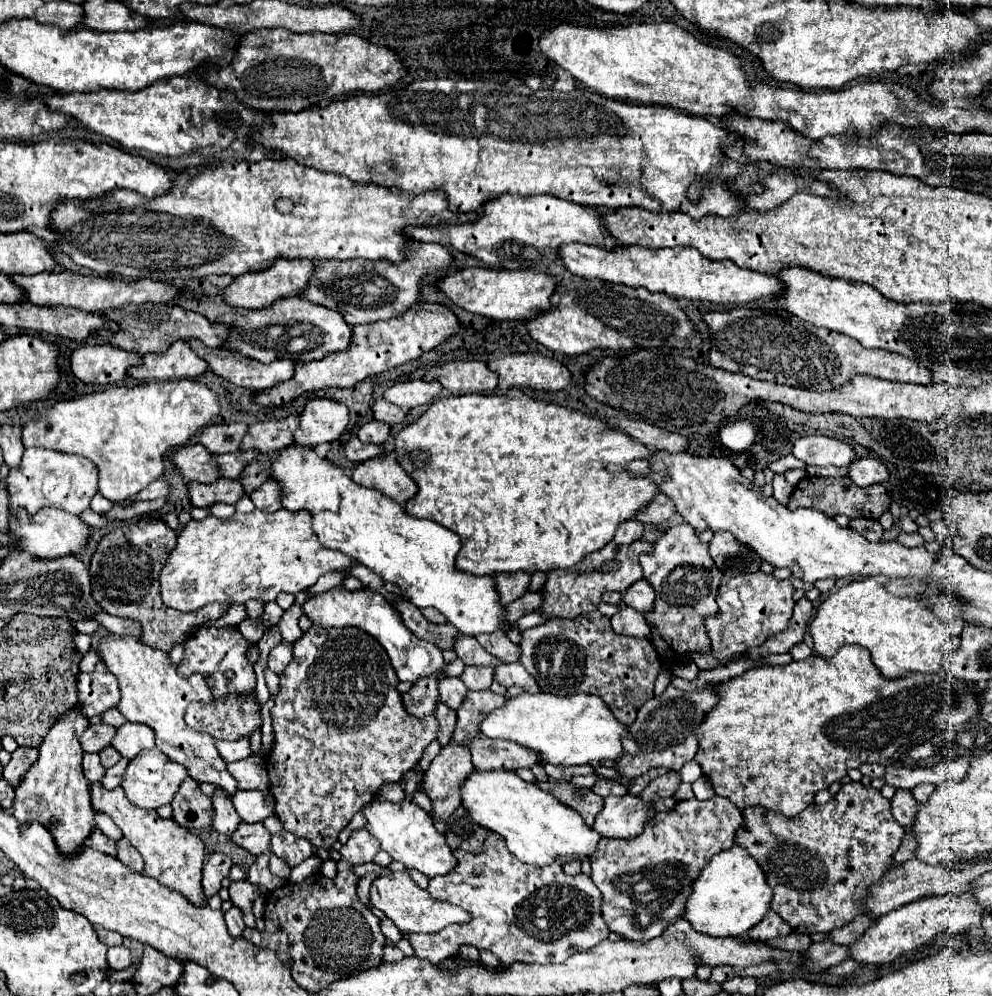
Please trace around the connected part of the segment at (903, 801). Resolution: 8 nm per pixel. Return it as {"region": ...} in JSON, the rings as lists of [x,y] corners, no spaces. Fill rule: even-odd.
{"region":[[[896,791],[892,803],[892,815],[902,827],[910,827],[914,823],[914,815],[918,811],[918,801],[914,799],[912,791]]]}

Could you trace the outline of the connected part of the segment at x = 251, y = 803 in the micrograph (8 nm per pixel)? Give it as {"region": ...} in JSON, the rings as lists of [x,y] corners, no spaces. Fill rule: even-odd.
{"region":[[[238,791],[234,795],[234,807],[242,821],[246,823],[258,823],[264,821],[266,817],[274,815],[274,795],[266,791]]]}

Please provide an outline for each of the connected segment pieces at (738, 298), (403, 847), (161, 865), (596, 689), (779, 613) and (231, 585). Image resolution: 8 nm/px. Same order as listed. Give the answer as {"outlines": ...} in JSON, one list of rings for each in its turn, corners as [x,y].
{"outlines":[[[[570,243],[562,247],[564,267],[570,273],[584,279],[600,279],[610,283],[622,283],[628,287],[644,287],[648,291],[666,293],[682,299],[710,301],[710,303],[736,303],[744,305],[756,299],[772,299],[782,291],[782,281],[758,271],[742,269],[734,261],[712,261],[698,253],[694,247],[672,247],[672,249],[648,249],[648,247],[620,247],[606,251],[602,247]]],[[[412,769],[412,771],[408,771],[408,773],[402,777],[400,785],[402,785],[402,789],[406,791],[406,799],[404,799],[402,803],[380,803],[380,801],[374,801],[374,803],[366,805],[366,807],[362,809],[362,813],[364,813],[366,819],[368,819],[366,829],[368,829],[370,833],[374,833],[374,837],[380,841],[382,849],[384,849],[394,861],[404,863],[404,867],[408,867],[408,869],[418,869],[418,871],[422,871],[422,873],[428,875],[428,877],[446,875],[448,871],[452,871],[452,869],[456,867],[454,853],[452,853],[452,849],[448,847],[444,835],[436,831],[430,813],[426,813],[424,809],[420,809],[418,805],[414,805],[414,803],[410,801],[412,793],[416,791],[416,789],[414,789],[414,781],[420,781],[422,775],[424,775],[422,769]]],[[[94,783],[92,789],[92,807],[96,813],[108,815],[124,833],[124,837],[130,841],[134,849],[140,851],[144,859],[144,873],[168,889],[174,889],[182,893],[190,903],[204,905],[200,875],[202,875],[202,863],[204,863],[204,845],[202,841],[190,833],[186,827],[178,825],[174,819],[162,819],[156,811],[146,811],[136,805],[132,805],[126,799],[126,793],[122,787],[106,789],[102,783]]],[[[592,611],[590,615],[578,615],[574,619],[550,619],[544,625],[532,627],[522,631],[520,641],[520,663],[526,667],[534,679],[538,679],[538,685],[544,693],[552,695],[576,695],[576,693],[592,693],[600,695],[614,711],[614,715],[630,725],[636,719],[638,709],[646,699],[654,697],[654,681],[660,673],[660,657],[654,651],[650,639],[638,639],[628,635],[616,635],[610,627],[610,619],[602,615],[600,611]]],[[[746,573],[728,579],[720,585],[718,605],[720,613],[706,619],[706,629],[712,639],[712,655],[716,659],[728,659],[734,653],[746,653],[752,647],[760,647],[770,637],[782,633],[788,627],[794,609],[794,587],[790,579],[776,579],[774,575]]],[[[254,509],[252,513],[234,513],[230,519],[208,515],[204,521],[190,521],[178,535],[178,545],[160,573],[160,591],[162,601],[180,611],[194,611],[214,601],[244,603],[248,599],[262,599],[268,603],[282,591],[296,595],[314,585],[324,573],[350,571],[352,565],[354,561],[342,551],[332,551],[318,543],[312,531],[312,519],[306,513],[292,513],[288,509],[266,513]]]]}

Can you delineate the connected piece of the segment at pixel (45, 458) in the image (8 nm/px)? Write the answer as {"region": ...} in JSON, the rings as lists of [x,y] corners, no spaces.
{"region":[[[28,447],[24,451],[22,463],[16,469],[10,469],[8,475],[8,493],[10,493],[10,511],[24,507],[30,515],[42,507],[56,507],[74,515],[80,515],[90,507],[92,497],[98,493],[98,467],[90,459],[66,453],[54,453],[42,447]]]}

